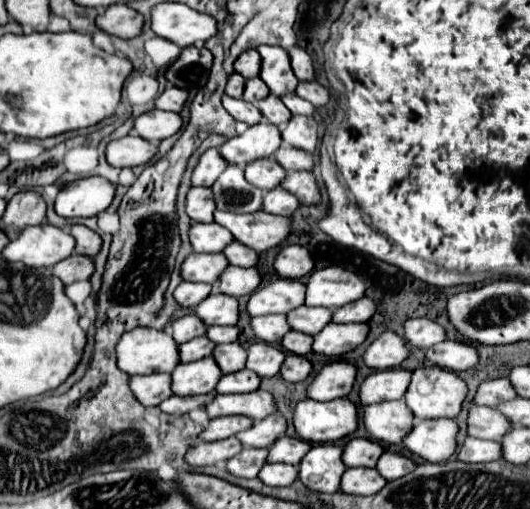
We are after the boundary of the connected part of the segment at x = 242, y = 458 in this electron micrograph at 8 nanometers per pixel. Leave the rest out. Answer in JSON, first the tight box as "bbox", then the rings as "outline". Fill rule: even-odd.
{"bbox":[227,448,269,478],"outline":[[[243,448],[227,462],[227,470],[241,478],[257,478],[261,466],[267,462],[269,448]]]}

